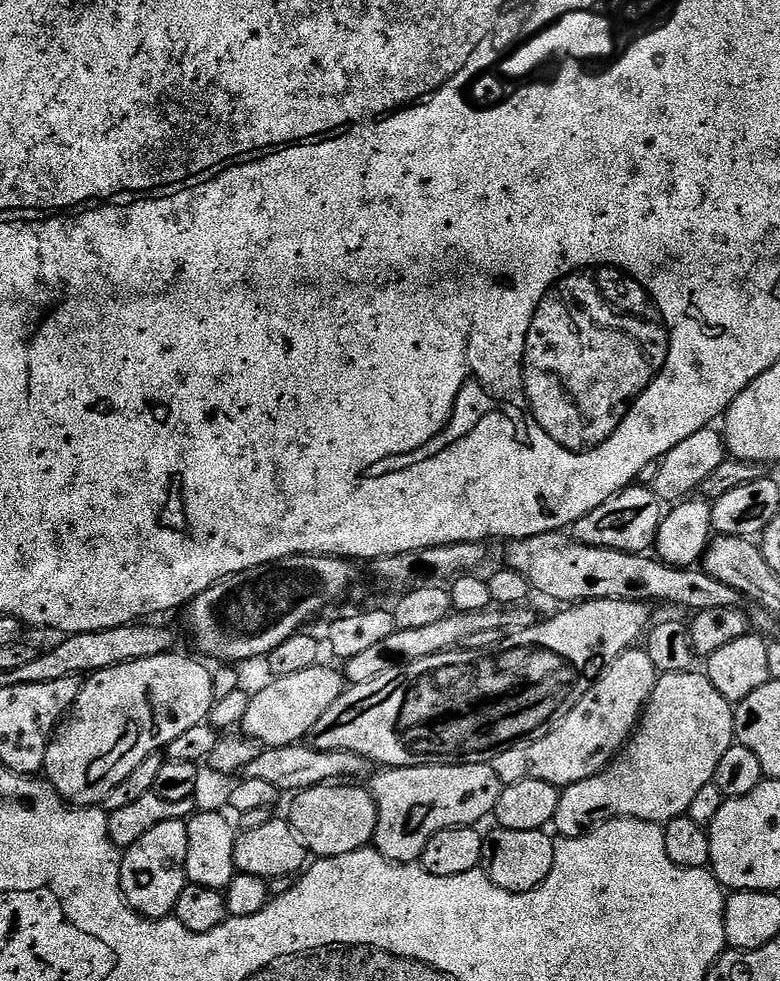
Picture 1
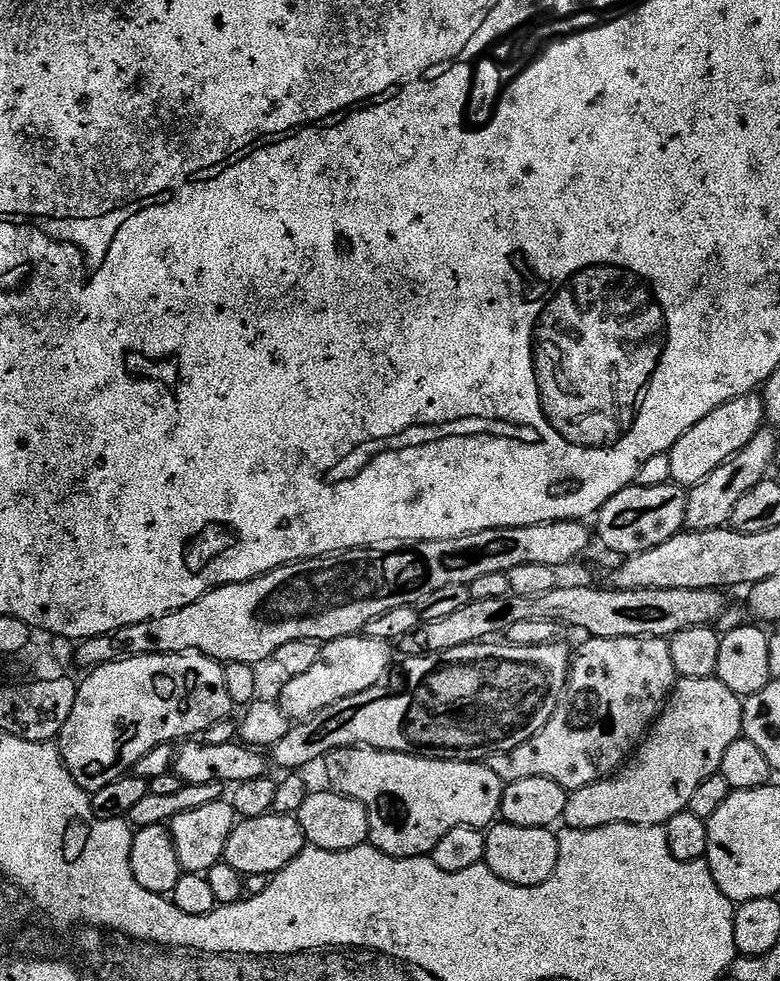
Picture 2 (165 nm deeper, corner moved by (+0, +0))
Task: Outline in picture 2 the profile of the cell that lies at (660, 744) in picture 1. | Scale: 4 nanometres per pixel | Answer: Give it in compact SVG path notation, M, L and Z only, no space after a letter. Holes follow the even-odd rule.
M715 678L677 679L676 686L673 688L667 704L664 705L663 712L657 716L656 723L649 728L647 736L644 737L640 747L632 753L627 763L619 770L613 772L612 775L604 777L603 780L594 782L585 788L569 791L563 823L570 828L601 828L607 824L659 824L661 826L667 824L670 818L674 818L674 814L688 811L688 803L690 802L690 798L694 798L694 790L698 790L698 786L702 786L702 782L706 782L706 778L719 773L722 766L722 754L726 754L726 750L730 747L730 742L741 739L743 731L744 700L736 696L734 690L730 690L730 686L726 686Z

